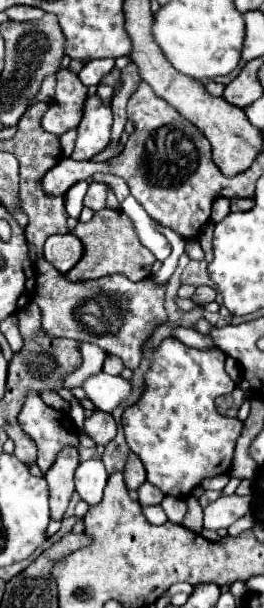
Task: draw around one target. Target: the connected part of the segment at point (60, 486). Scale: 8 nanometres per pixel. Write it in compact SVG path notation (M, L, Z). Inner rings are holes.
M65 448L55 464L49 468L45 474L45 480L49 484L49 508L51 508L51 520L61 520L71 494L75 492L73 488L73 474L79 464L79 454L77 448Z

